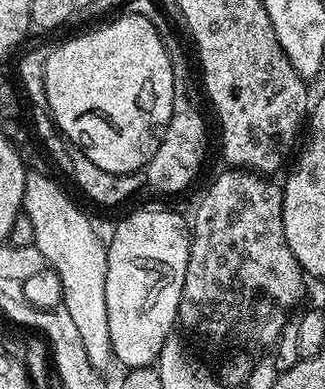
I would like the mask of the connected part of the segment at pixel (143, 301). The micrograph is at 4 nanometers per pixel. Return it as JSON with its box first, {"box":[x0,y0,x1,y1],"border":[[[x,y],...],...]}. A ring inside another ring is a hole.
{"box":[106,208,190,369],"border":[[[140,208],[122,217],[112,232],[112,241],[107,241],[106,318],[110,326],[112,355],[125,364],[125,369],[155,365],[160,359],[162,346],[173,335],[172,327],[177,327],[190,243],[185,224],[186,220],[176,212],[167,212],[164,208]]]}

